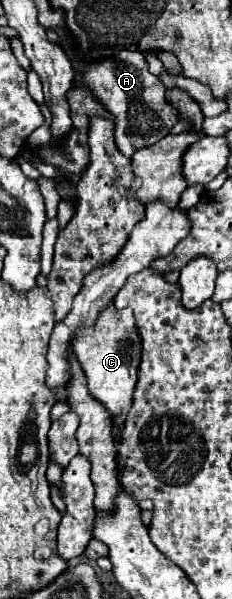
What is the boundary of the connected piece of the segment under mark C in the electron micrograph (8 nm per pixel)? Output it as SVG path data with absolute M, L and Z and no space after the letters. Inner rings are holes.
M114 303L96 317L96 325L84 325L72 341L72 349L86 373L88 389L112 415L116 425L122 425L132 405L132 393L136 387L136 371L140 363L140 335L130 309L116 309Z

